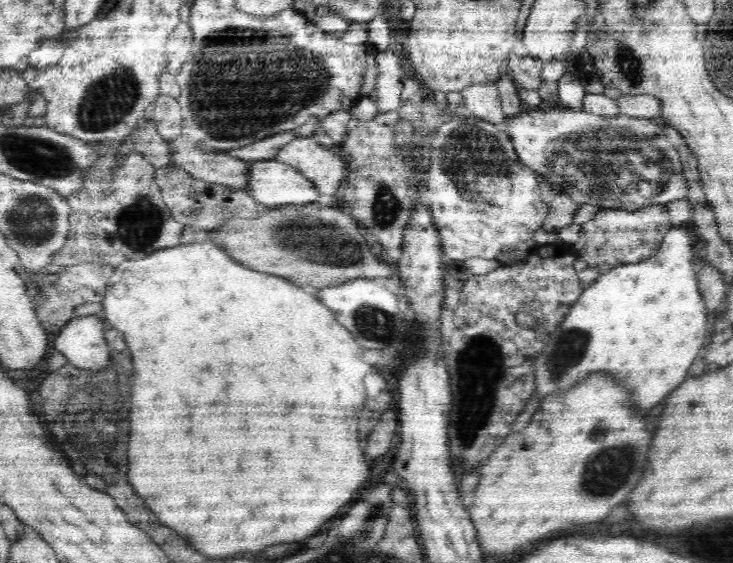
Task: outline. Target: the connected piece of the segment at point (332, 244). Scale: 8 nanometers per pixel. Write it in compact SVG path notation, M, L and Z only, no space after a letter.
M306 204L306 206L282 206L282 208L268 208L255 219L247 218L229 218L219 227L208 231L209 240L222 247L230 258L250 266L252 270L264 272L264 274L276 274L282 278L288 278L290 282L304 286L310 284L312 288L326 288L329 286L338 286L346 280L355 278L392 278L397 271L374 258L370 252L368 244L364 242L358 224L344 214L340 208L332 206L320 206L320 204Z

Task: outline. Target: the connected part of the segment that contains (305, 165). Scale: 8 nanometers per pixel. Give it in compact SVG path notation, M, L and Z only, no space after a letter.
M298 136L294 138L292 142L288 142L288 144L280 148L275 159L299 170L306 179L309 179L314 184L314 187L323 198L328 198L328 196L334 196L334 194L341 192L342 186L344 186L342 182L345 182L347 177L348 168L344 166L345 160L342 160L340 156L336 156L333 151L330 152L330 149L320 145L312 137Z

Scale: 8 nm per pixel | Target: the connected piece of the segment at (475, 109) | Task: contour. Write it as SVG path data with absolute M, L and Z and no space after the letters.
M493 83L474 84L461 91L467 115L503 125L506 117L503 114L499 90Z

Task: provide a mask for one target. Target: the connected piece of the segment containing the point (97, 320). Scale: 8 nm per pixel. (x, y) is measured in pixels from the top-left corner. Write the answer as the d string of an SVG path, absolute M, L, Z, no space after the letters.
M100 315L71 319L55 338L54 348L74 367L86 371L105 369L113 355L105 341L103 321Z

